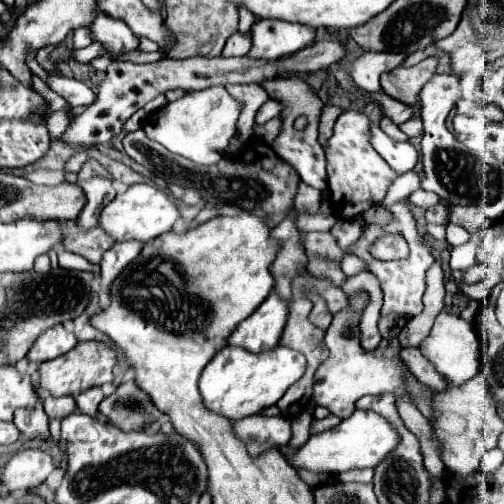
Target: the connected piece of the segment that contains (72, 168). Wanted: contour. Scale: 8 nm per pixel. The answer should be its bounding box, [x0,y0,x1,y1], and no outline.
[64,152,89,173]

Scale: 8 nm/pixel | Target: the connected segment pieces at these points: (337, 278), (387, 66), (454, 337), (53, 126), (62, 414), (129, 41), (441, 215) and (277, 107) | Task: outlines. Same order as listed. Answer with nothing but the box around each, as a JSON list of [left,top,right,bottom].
[[304,232,344,286],[348,52,406,92],[420,308,480,388],[46,110,70,138],[44,396,76,418],[90,12,140,54],[426,202,450,226],[256,100,282,124]]

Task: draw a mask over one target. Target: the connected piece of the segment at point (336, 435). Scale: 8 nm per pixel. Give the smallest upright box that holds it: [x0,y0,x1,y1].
[288,410,398,474]

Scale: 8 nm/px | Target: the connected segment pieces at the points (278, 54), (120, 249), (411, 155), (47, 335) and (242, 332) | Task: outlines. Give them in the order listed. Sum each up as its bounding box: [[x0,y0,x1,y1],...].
[[248,20,316,60],[100,242,142,292],[370,124,418,174],[26,324,76,362],[228,292,288,354]]

